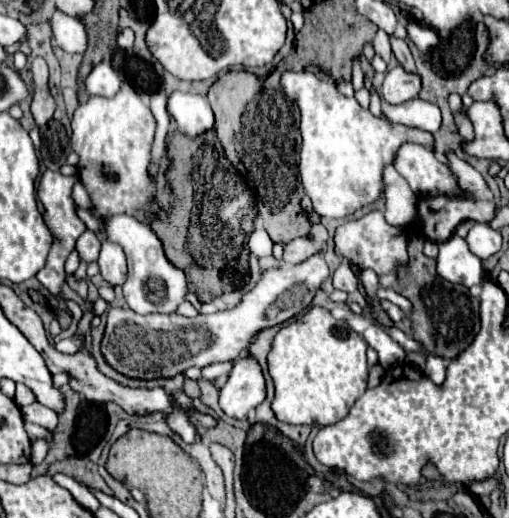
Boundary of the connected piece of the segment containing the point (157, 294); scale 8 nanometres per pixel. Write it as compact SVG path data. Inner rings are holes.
M114 215L106 223L106 235L110 241L118 243L128 261L128 279L124 283L124 299L128 307L140 315L146 313L176 313L178 307L186 301L188 283L182 269L172 265L162 249L158 235L138 219L130 215Z

